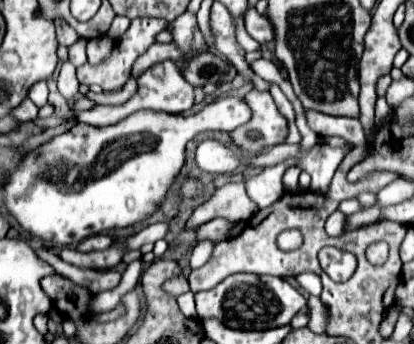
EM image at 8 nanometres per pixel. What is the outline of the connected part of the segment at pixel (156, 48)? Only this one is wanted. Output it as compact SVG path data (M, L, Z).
M172 42L170 44L154 44L150 46L144 54L138 56L138 60L134 62L134 76L138 76L142 70L162 62L162 60L180 60L182 58L182 50L178 50Z

